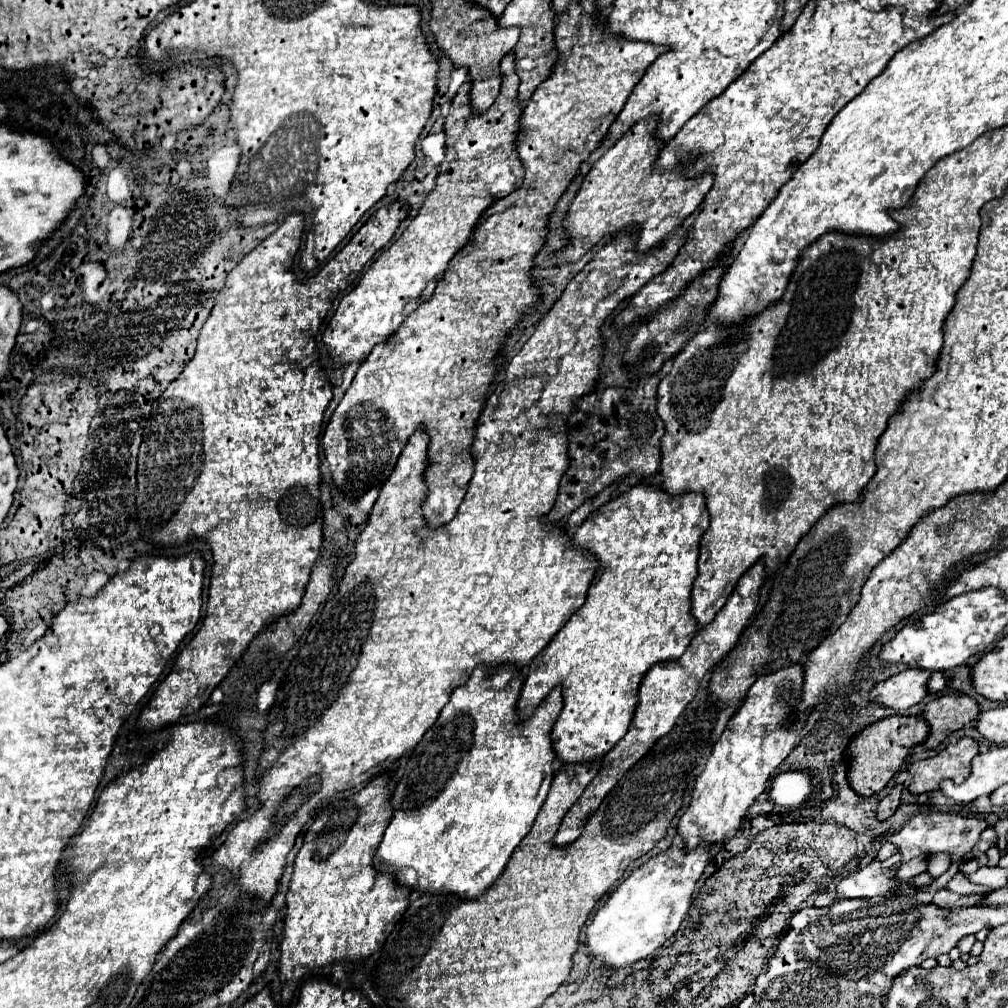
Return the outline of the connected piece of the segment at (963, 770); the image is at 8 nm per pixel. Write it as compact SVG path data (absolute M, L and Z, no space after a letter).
M962 738L934 758L912 762L908 766L908 772L914 776L908 786L910 792L922 794L938 790L940 782L946 778L952 778L956 784L960 784L964 778L968 778L970 762L976 754L978 742L972 738Z

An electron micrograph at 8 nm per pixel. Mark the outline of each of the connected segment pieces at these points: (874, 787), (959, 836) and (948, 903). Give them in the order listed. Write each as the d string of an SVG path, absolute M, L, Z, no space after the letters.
M888 716L876 724L864 728L848 748L848 780L850 786L862 794L872 796L880 792L890 778L900 770L904 760L912 754L912 748L922 744L930 734L930 726L922 716Z
M916 814L910 818L910 822L892 836L892 844L900 850L902 854L902 862L908 862L920 854L924 856L932 856L938 852L944 852L952 858L952 862L960 862L966 854L972 852L972 848L976 846L976 842L980 840L980 832L988 828L986 820L982 818L966 818L966 816L958 816L958 814Z
M940 890L934 896L934 904L942 906L942 908L962 908L962 906L974 906L978 904L978 896L960 896L960 894L952 894L948 890Z

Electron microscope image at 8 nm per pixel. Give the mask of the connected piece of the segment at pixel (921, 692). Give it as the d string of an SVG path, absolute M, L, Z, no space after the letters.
M908 668L880 684L876 684L870 690L870 700L878 702L888 708L896 710L906 710L918 702L922 702L930 692L928 692L928 680L932 672L928 670L914 670Z

